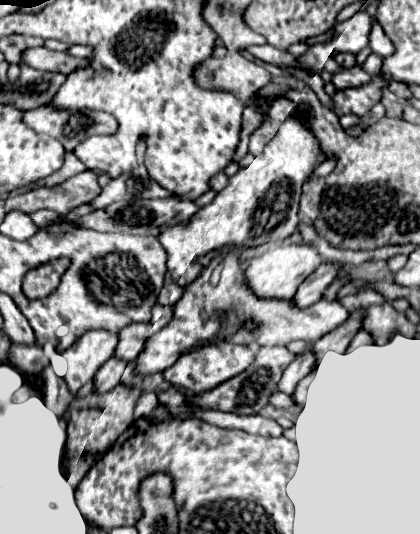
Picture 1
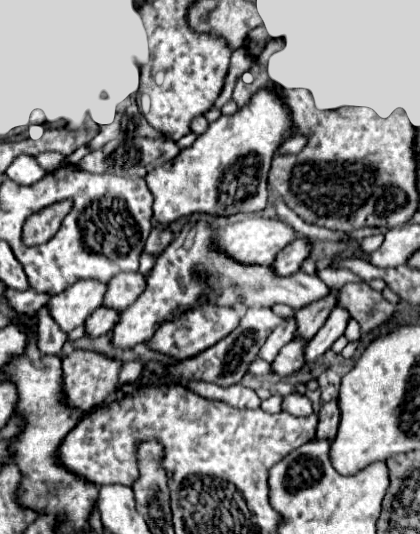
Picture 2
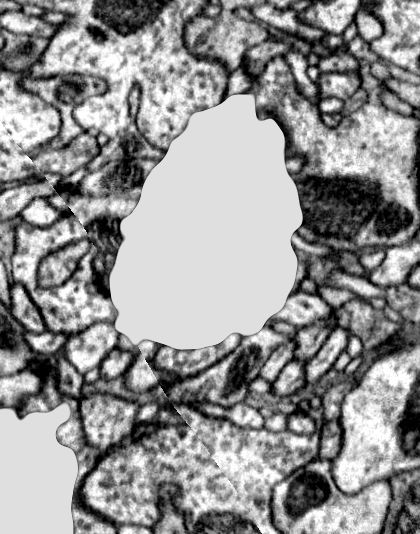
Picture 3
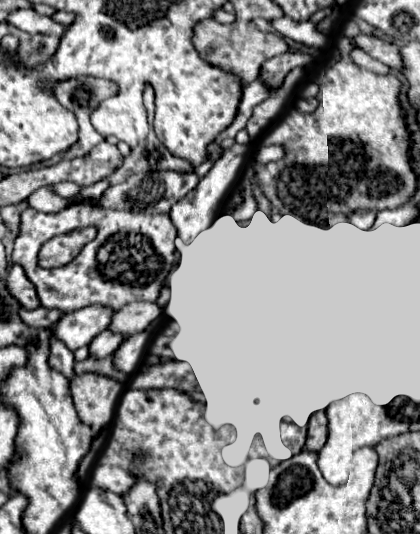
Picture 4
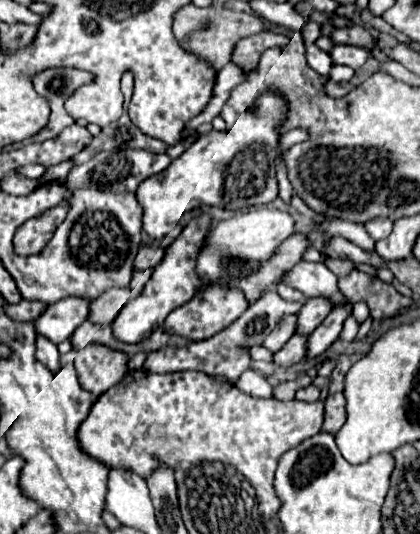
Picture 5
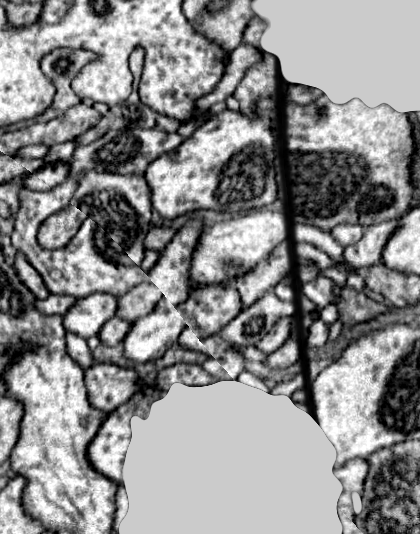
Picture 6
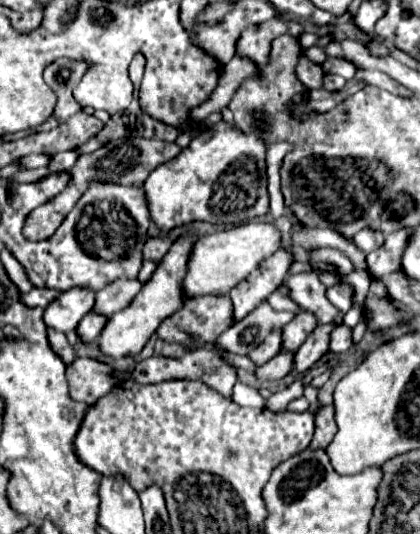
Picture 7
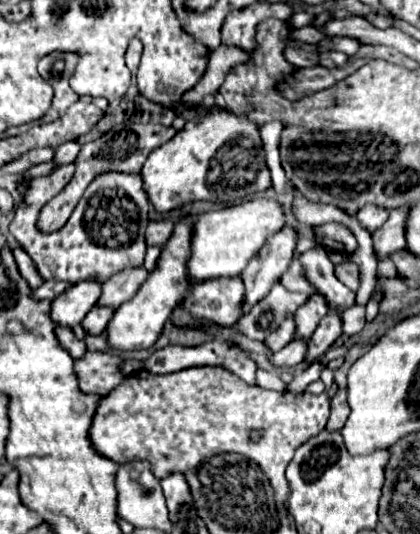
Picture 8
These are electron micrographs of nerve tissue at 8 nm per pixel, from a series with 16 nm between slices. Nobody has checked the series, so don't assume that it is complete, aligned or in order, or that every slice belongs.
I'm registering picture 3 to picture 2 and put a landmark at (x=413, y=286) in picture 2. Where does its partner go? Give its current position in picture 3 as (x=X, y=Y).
(x=415, y=304)

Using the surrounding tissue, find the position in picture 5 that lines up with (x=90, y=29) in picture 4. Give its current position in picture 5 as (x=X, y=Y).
(x=71, y=21)

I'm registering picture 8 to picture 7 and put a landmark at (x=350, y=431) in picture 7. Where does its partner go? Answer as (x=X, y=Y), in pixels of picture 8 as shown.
(x=362, y=412)

